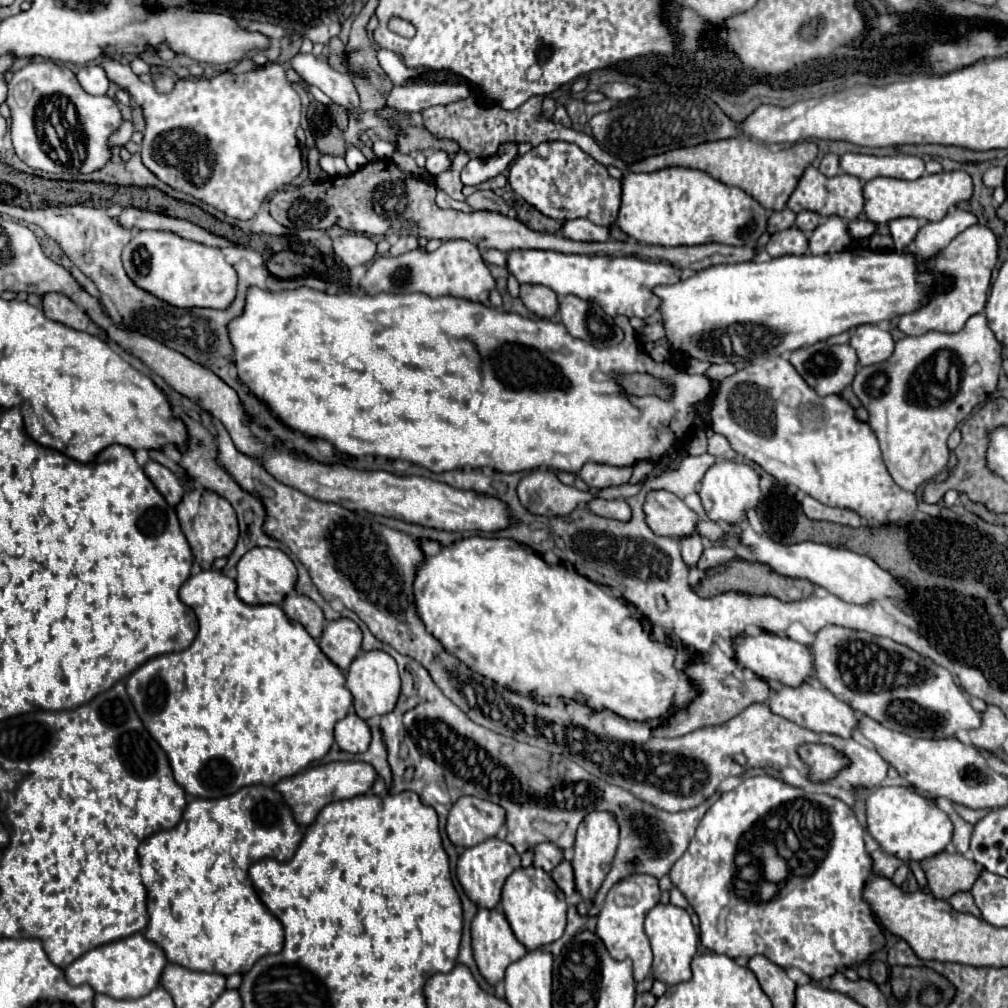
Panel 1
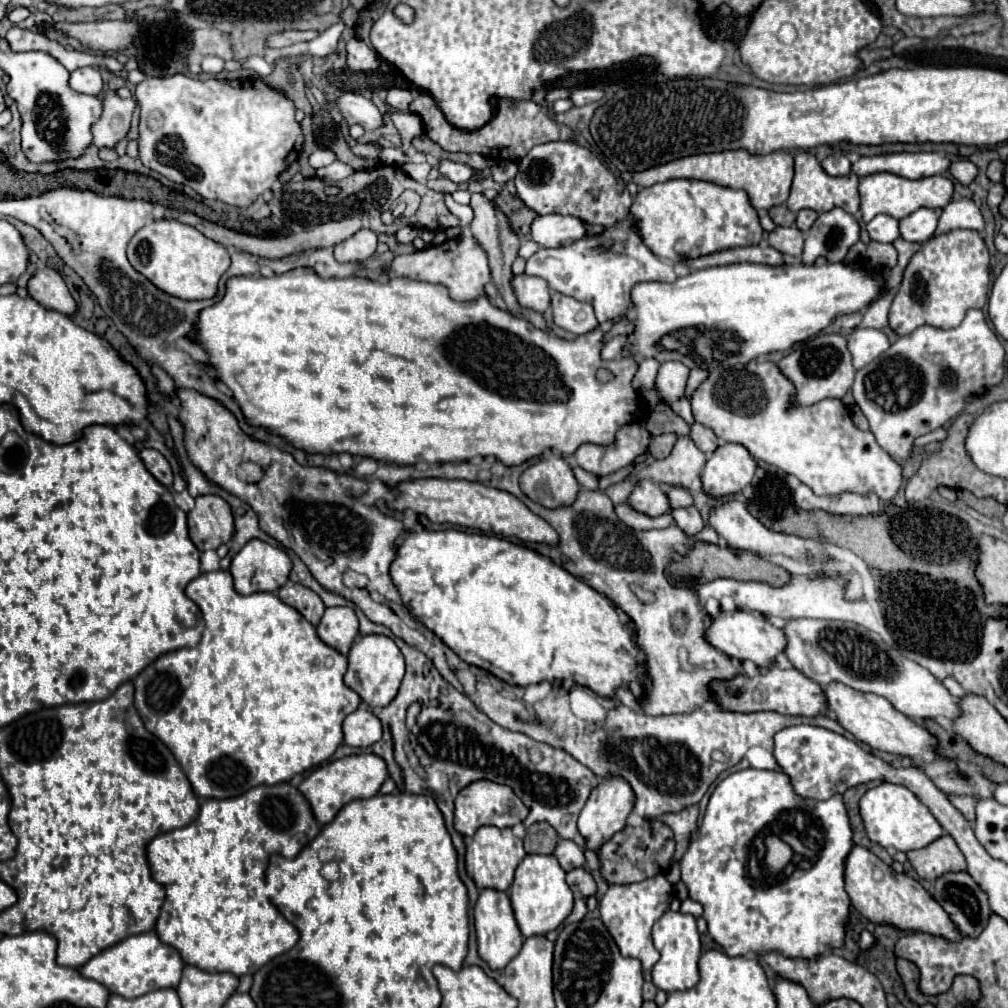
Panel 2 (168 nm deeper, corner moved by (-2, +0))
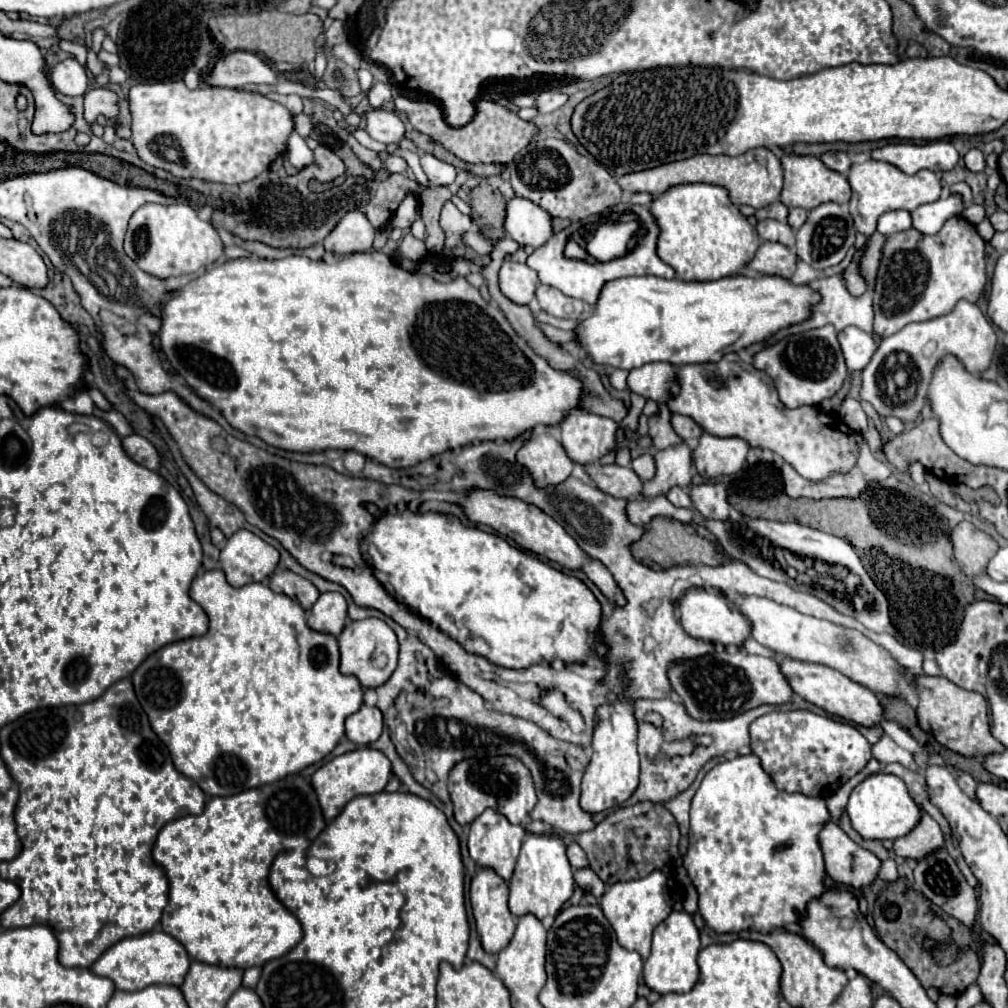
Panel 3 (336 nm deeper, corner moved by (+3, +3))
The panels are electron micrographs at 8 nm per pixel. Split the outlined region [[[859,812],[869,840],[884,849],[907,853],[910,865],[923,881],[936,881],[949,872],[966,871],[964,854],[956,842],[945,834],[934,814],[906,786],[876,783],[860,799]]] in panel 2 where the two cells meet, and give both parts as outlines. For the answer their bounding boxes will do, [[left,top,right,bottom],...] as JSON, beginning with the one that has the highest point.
[[859,782,945,852],[906,834,967,881]]

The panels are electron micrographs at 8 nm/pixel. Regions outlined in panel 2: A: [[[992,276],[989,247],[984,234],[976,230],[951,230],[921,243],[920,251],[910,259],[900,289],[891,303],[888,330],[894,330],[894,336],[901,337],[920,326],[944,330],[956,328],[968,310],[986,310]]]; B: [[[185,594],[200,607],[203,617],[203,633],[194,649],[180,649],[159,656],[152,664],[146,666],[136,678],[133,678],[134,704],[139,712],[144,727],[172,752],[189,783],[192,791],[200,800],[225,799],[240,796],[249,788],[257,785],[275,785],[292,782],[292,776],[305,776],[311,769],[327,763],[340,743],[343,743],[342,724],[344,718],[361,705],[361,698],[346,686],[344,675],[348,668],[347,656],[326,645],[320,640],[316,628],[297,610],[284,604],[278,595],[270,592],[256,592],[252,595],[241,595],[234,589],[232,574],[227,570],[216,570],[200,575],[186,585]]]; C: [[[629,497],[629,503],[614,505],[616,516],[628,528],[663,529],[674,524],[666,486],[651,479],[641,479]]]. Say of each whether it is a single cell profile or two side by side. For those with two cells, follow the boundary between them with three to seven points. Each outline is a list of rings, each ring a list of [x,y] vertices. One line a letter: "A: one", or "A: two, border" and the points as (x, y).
A: one
B: one
C: two, border (629, 502), (638, 511), (652, 517), (663, 513), (670, 513)

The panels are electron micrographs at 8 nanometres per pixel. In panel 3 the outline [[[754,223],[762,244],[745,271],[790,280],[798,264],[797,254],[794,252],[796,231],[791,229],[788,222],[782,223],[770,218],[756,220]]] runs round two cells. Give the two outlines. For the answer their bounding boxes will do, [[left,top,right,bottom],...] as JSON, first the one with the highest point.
[[754,219,796,250],[745,241,798,280]]

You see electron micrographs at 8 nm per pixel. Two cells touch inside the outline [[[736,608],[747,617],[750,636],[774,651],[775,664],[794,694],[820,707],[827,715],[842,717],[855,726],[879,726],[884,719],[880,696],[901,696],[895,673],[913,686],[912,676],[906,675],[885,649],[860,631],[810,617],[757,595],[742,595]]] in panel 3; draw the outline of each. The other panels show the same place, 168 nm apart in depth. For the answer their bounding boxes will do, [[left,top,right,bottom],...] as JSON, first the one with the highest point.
[[736,595,913,696],[773,653,883,727]]

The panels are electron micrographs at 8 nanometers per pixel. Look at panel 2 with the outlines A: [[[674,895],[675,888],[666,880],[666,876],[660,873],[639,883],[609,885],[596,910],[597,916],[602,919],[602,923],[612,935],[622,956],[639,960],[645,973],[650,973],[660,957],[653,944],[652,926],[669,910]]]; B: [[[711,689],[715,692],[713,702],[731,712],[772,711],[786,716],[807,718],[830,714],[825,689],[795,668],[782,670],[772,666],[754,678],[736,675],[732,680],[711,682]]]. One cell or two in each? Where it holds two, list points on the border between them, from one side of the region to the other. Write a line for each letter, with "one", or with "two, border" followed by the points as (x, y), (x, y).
A: one
B: one

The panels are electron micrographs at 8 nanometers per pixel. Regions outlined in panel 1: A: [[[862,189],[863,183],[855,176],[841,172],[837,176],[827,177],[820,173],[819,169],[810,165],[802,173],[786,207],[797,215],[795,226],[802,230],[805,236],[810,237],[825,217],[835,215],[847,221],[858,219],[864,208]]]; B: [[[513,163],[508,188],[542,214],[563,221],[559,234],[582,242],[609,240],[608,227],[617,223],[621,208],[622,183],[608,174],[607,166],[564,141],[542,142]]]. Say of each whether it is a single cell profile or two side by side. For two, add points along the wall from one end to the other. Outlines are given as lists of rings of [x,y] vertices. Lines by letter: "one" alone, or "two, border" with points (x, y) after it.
A: two, border (796, 214), (802, 210), (810, 210), (815, 211), (823, 218)
B: two, border (563, 221), (565, 219), (585, 217), (598, 225), (607, 227)

